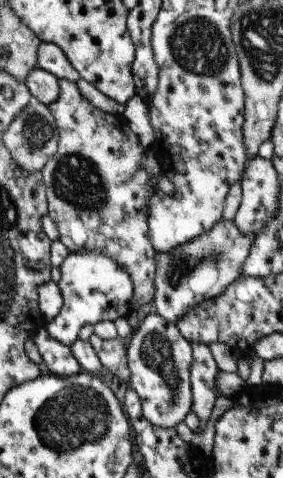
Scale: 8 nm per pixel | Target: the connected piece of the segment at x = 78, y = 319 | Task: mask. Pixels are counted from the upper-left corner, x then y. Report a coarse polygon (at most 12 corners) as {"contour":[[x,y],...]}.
{"contour":[[101,251],[59,265],[62,305],[44,325],[69,346],[87,323],[132,310],[128,274]]}

